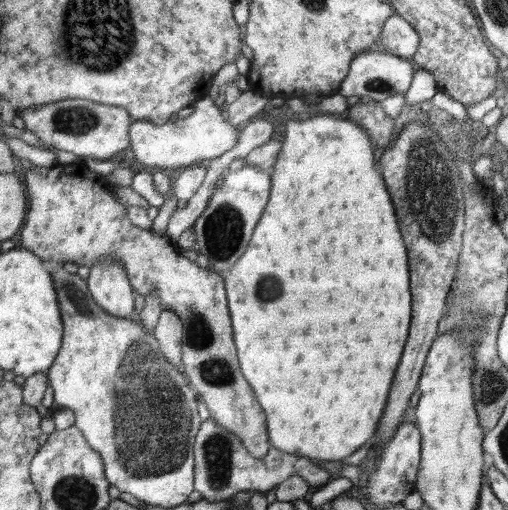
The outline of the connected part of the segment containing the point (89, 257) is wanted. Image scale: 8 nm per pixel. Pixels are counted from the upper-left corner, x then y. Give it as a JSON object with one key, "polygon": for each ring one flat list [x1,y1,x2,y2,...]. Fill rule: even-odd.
{"polygon":[[79,159,69,164,56,163,50,168,34,165,32,169,19,169,28,203,25,224,19,235,21,247,32,251,43,261,59,261,64,264,72,261,78,266,85,265,89,268,110,255,122,263,131,287,139,295,148,297,150,291,154,289,162,310,172,309,181,318,183,328,181,353,185,367,183,375,187,378,188,385,198,391,202,403,207,406,215,423,237,435,253,457,264,458,271,447,266,417,255,399,251,385,245,381,240,371,223,274,210,267,204,270,195,262,185,258,178,247,165,236,155,236,150,230,135,226,127,217,127,208,114,196,114,189,107,179,86,166,84,160]]}

